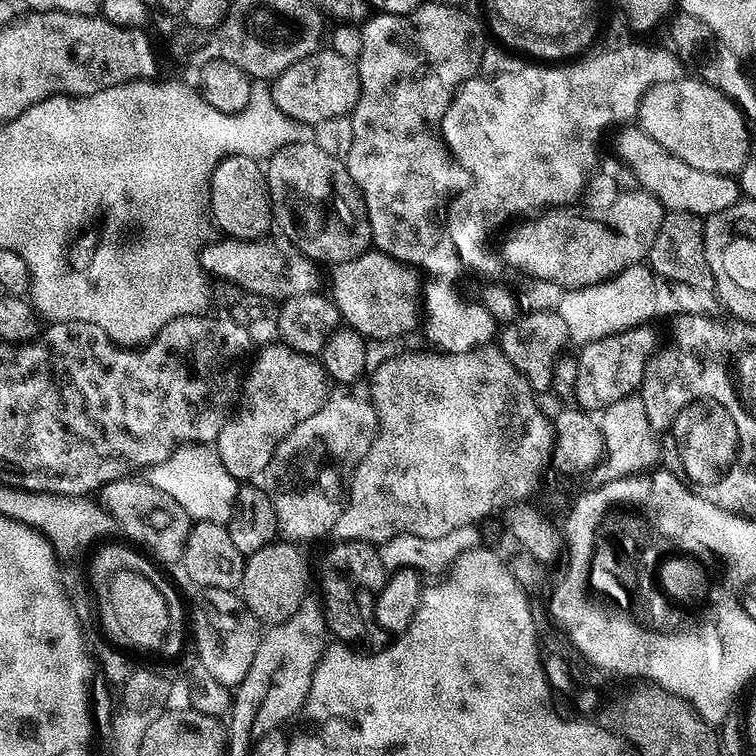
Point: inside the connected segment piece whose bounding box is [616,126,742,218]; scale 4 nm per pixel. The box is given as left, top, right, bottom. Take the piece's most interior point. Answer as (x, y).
(678, 187)

